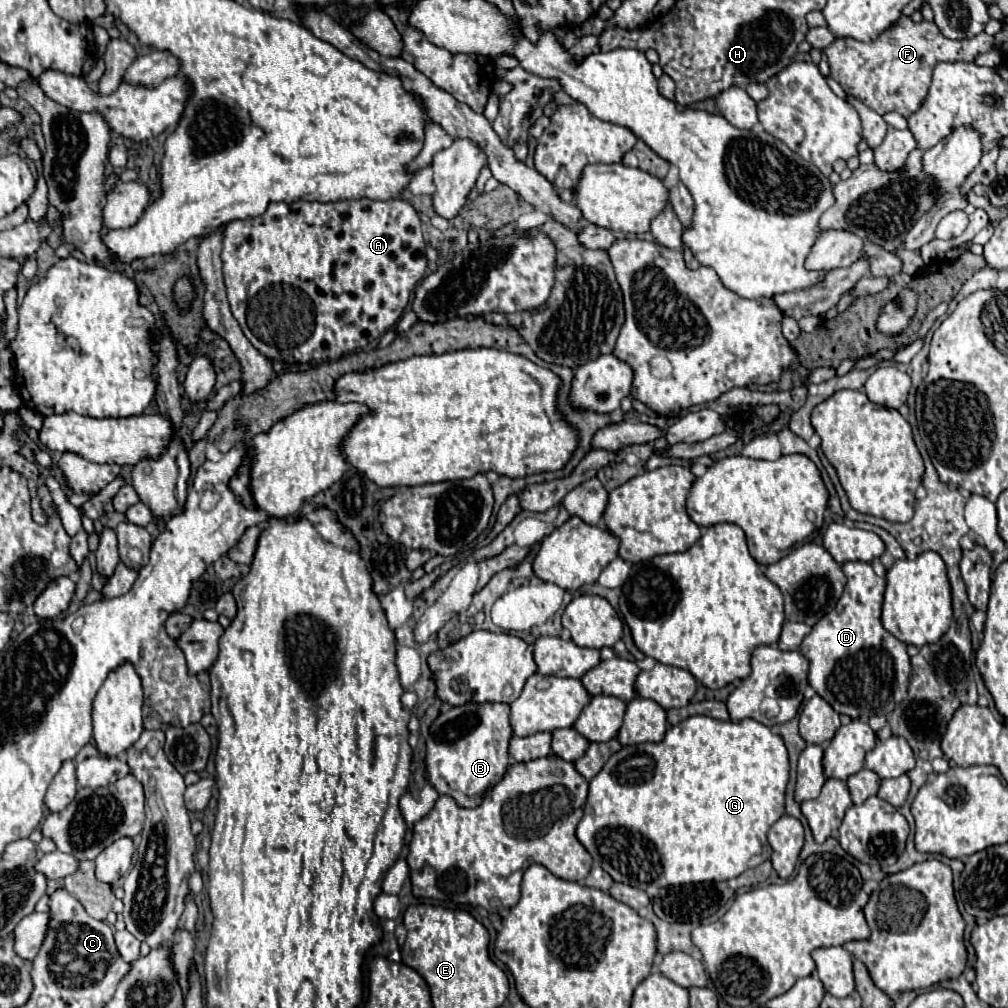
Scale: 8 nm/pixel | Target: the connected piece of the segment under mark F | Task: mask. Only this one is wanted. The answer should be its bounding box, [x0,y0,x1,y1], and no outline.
[825,16,993,118]

